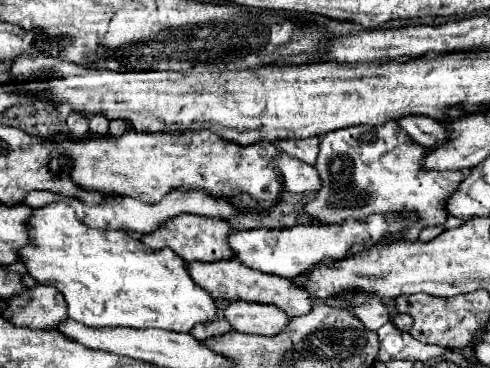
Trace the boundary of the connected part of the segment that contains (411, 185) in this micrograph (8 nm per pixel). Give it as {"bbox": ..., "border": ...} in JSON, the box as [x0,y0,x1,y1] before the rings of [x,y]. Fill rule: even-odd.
{"bbox":[306,120,470,240],"border":[[[390,120],[388,124],[376,128],[356,126],[332,130],[324,134],[318,160],[314,164],[324,180],[324,188],[306,204],[306,212],[314,218],[314,222],[322,224],[342,224],[344,220],[352,218],[364,220],[370,214],[416,212],[420,218],[418,224],[402,232],[404,240],[416,240],[420,230],[442,224],[448,218],[444,212],[444,200],[470,174],[470,170],[424,170],[420,166],[424,154],[426,148],[416,144],[396,124],[396,120]]]}

